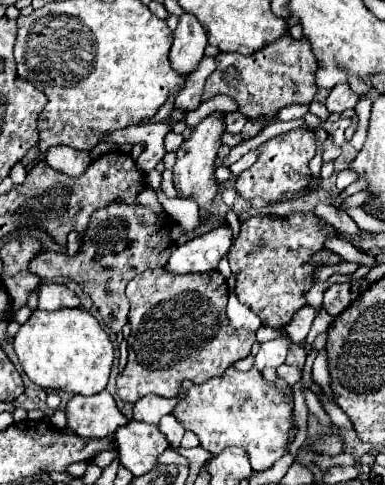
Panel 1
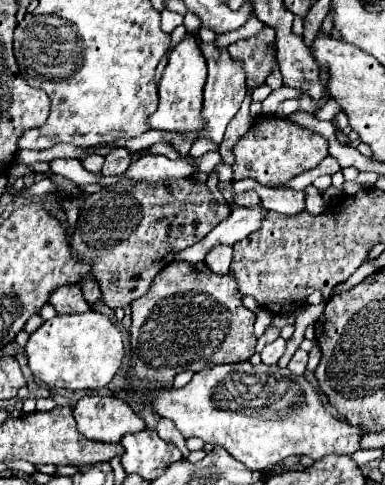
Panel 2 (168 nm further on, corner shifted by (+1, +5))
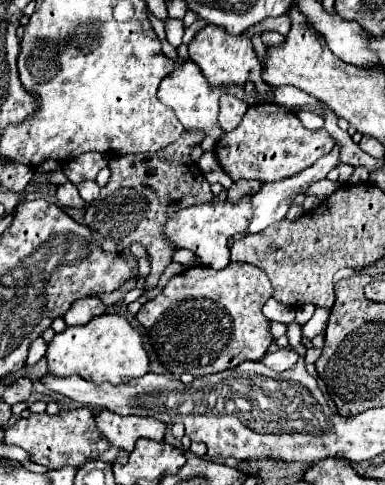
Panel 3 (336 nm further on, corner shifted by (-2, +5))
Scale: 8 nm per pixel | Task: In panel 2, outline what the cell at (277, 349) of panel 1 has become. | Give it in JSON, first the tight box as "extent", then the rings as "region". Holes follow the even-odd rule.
{"extent":[262,337,288,365],"region":[[[278,337],[276,341],[272,341],[272,343],[268,343],[264,349],[262,349],[262,363],[266,363],[266,365],[276,365],[278,363],[278,359],[284,355],[284,351],[286,351],[286,345],[288,345],[288,339],[282,339],[282,337]]]}

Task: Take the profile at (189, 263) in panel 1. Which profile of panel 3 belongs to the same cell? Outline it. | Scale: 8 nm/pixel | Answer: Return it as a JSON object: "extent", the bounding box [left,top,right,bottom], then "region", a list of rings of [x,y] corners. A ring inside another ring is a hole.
{"extent":[249,145,341,233],"region":[[[339,145],[331,149],[325,157],[321,157],[317,163],[313,163],[309,169],[297,173],[295,177],[285,177],[285,181],[273,181],[265,183],[259,193],[253,195],[253,219],[249,225],[249,233],[259,233],[265,227],[281,221],[291,207],[291,201],[309,189],[309,185],[317,183],[319,179],[325,179],[327,173],[341,163]]]}

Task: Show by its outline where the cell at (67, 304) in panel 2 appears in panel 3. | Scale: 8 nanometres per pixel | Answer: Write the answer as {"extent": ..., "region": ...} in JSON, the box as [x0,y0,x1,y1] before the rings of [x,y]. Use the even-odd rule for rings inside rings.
{"extent":[63,297,107,325],"region":[[[83,297],[73,303],[73,307],[65,313],[63,319],[67,325],[87,325],[93,317],[99,317],[105,311],[107,309],[99,297]]]}

